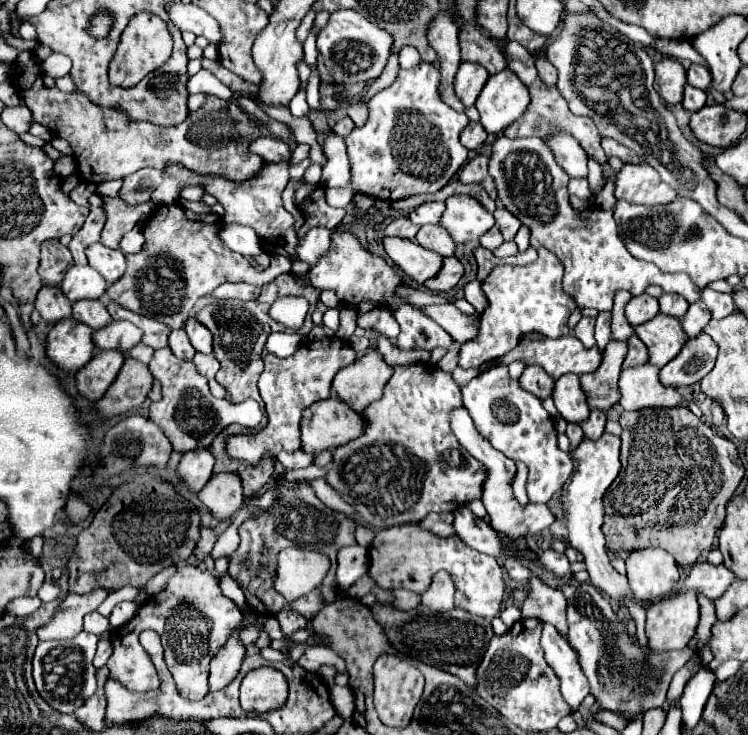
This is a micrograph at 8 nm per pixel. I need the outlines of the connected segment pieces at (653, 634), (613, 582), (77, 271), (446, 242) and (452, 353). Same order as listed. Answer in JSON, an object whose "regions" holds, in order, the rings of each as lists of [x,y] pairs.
{"regions":[[[[694,591],[662,599],[648,609],[645,633],[654,651],[684,649],[696,633],[700,607]]],[[[604,433],[600,439],[596,439],[596,441],[592,441],[592,439],[584,439],[578,447],[576,447],[576,451],[574,451],[574,461],[576,461],[576,465],[574,465],[574,473],[572,473],[572,481],[570,481],[570,485],[566,487],[566,493],[562,493],[562,505],[564,505],[564,511],[566,511],[566,525],[568,525],[568,533],[570,533],[570,545],[572,547],[576,547],[582,555],[584,555],[584,561],[586,561],[586,567],[588,567],[588,573],[590,573],[590,583],[594,585],[594,587],[598,587],[598,589],[602,589],[604,593],[608,593],[610,595],[610,599],[614,599],[614,601],[618,601],[618,605],[620,607],[624,607],[624,595],[630,595],[630,597],[634,597],[632,593],[630,593],[630,587],[628,587],[628,581],[626,581],[626,577],[622,577],[618,571],[614,571],[614,567],[610,565],[610,561],[608,561],[608,553],[606,553],[606,541],[604,541],[604,533],[602,533],[602,523],[604,523],[604,493],[606,493],[606,489],[612,485],[612,481],[616,479],[616,475],[618,475],[618,471],[620,471],[620,437],[616,437],[616,435],[610,435],[610,433]]],[[[72,265],[66,271],[64,281],[60,283],[62,293],[68,297],[70,303],[82,301],[82,299],[102,299],[106,293],[106,281],[100,273],[96,273],[92,267],[80,267]]],[[[422,225],[418,235],[416,235],[416,241],[422,247],[426,247],[430,251],[436,251],[442,257],[454,255],[454,249],[456,249],[456,243],[446,233],[446,229],[442,229],[442,225]]],[[[458,348],[450,349],[439,361],[438,368],[446,373],[452,373],[458,365]]]]}

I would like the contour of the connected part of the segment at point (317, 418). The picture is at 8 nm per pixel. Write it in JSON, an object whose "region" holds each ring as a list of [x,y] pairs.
{"region":[[[338,397],[316,401],[302,417],[302,449],[318,455],[364,433],[364,419]]]}

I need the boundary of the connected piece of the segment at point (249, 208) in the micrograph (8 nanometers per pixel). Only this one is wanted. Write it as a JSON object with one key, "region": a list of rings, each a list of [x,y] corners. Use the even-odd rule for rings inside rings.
{"region":[[[288,163],[282,165],[264,165],[264,171],[258,173],[258,177],[244,181],[244,183],[234,183],[234,181],[226,181],[226,179],[218,179],[218,177],[210,177],[210,179],[202,179],[204,183],[204,191],[214,195],[218,199],[218,203],[226,209],[224,221],[232,221],[232,219],[240,219],[242,225],[250,225],[256,229],[260,241],[262,241],[262,249],[270,255],[282,255],[290,261],[296,261],[296,245],[298,245],[298,237],[294,231],[294,217],[284,209],[282,205],[282,191],[286,187],[286,181],[290,179],[288,175]]]}

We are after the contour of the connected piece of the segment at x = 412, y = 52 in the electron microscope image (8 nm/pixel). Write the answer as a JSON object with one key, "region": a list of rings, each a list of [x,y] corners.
{"region":[[[404,46],[400,50],[399,64],[401,68],[410,69],[421,61],[419,52],[413,46]]]}

